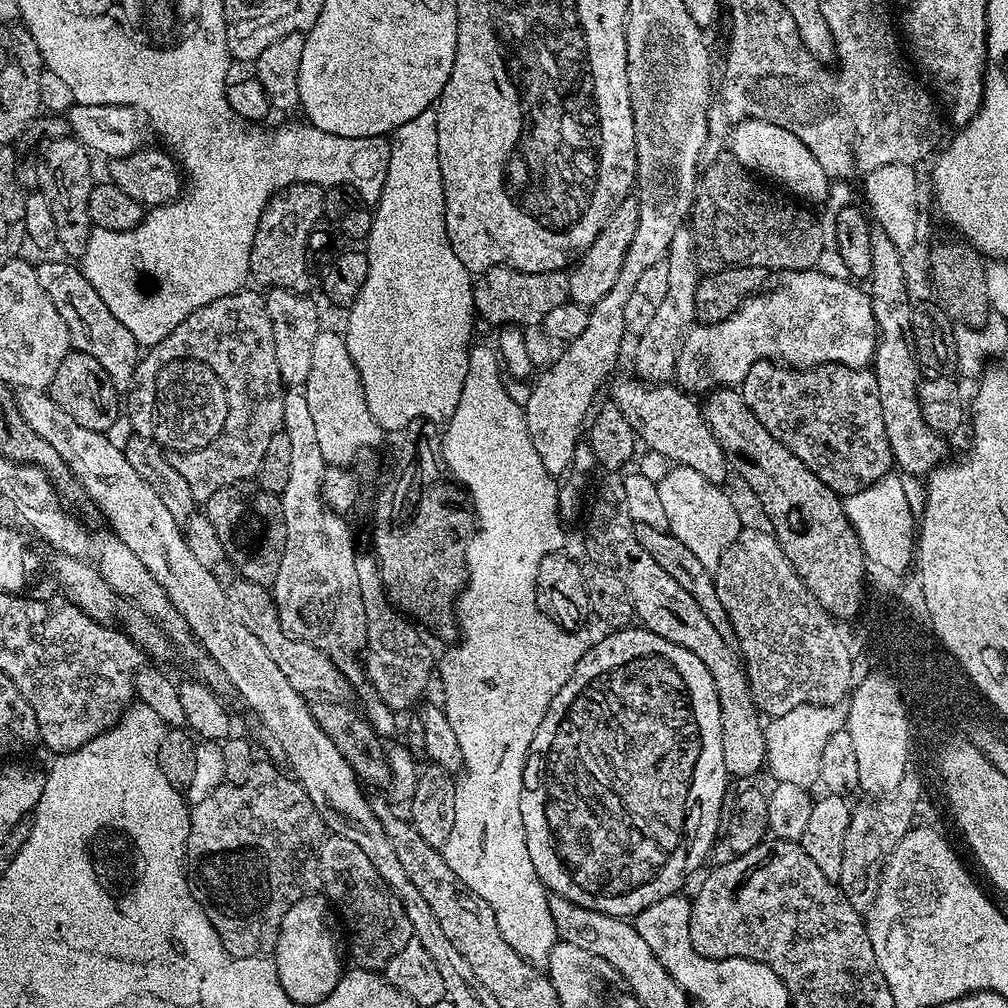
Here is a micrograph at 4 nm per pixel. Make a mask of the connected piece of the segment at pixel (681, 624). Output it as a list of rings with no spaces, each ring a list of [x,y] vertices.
[[[612,470],[600,480],[600,485],[596,488],[596,493],[592,496],[592,505],[587,505],[586,516],[588,512],[588,521],[584,524],[584,548],[588,551],[588,556],[593,565],[599,566],[606,571],[612,572],[617,576],[619,584],[626,586],[626,590],[632,599],[631,607],[636,608],[636,612],[640,615],[639,623],[648,631],[658,634],[658,638],[666,638],[666,642],[674,642],[678,646],[682,646],[686,650],[690,650],[690,654],[694,654],[694,658],[699,658],[702,661],[702,666],[706,666],[706,670],[710,670],[710,678],[714,678],[714,690],[718,694],[718,710],[720,711],[720,721],[722,722],[722,762],[726,762],[726,770],[729,777],[736,776],[752,776],[759,768],[765,767],[768,755],[766,754],[766,738],[764,737],[765,721],[762,719],[762,713],[756,707],[754,702],[754,694],[752,687],[748,681],[748,671],[744,668],[744,661],[737,649],[726,642],[726,638],[722,638],[722,634],[718,634],[718,629],[710,623],[710,618],[706,618],[706,614],[702,614],[698,602],[694,602],[694,598],[690,598],[690,594],[686,594],[686,590],[682,590],[682,586],[678,586],[678,582],[674,582],[674,578],[670,578],[670,574],[666,574],[666,570],[662,570],[662,566],[658,566],[658,562],[654,562],[654,558],[650,558],[650,554],[646,554],[646,550],[642,550],[642,546],[638,546],[638,538],[634,538],[634,524],[630,518],[630,510],[626,507],[626,486],[624,485],[624,476],[619,471]]]

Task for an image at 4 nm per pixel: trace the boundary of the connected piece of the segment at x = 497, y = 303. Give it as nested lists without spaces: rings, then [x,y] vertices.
[[[491,268],[479,273],[472,281],[472,297],[476,312],[488,324],[519,326],[529,330],[543,325],[546,314],[558,306],[569,303],[567,271],[519,272],[513,268]]]

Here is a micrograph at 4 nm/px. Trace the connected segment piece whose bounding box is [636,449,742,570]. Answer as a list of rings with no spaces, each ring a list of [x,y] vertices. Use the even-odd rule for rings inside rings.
[[[645,449],[639,455],[639,460],[637,471],[658,483],[668,531],[678,538],[678,542],[682,542],[682,546],[690,546],[702,566],[715,570],[722,554],[732,545],[734,538],[738,538],[742,527],[735,502],[723,492],[725,489],[721,485],[702,478],[702,474],[698,474],[698,470],[690,470],[690,466],[674,466],[666,454]]]

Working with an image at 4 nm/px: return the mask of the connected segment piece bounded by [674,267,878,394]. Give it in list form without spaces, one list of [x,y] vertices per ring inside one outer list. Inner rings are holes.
[[[815,267],[802,268],[799,272],[785,271],[784,276],[769,290],[748,297],[742,307],[730,318],[717,324],[697,323],[684,334],[676,363],[675,383],[689,394],[707,394],[718,388],[730,388],[744,383],[750,366],[759,360],[774,360],[789,368],[816,368],[819,364],[841,364],[851,368],[866,368],[876,355],[876,319],[872,297],[859,288],[859,283],[843,275],[831,276],[816,272]]]

